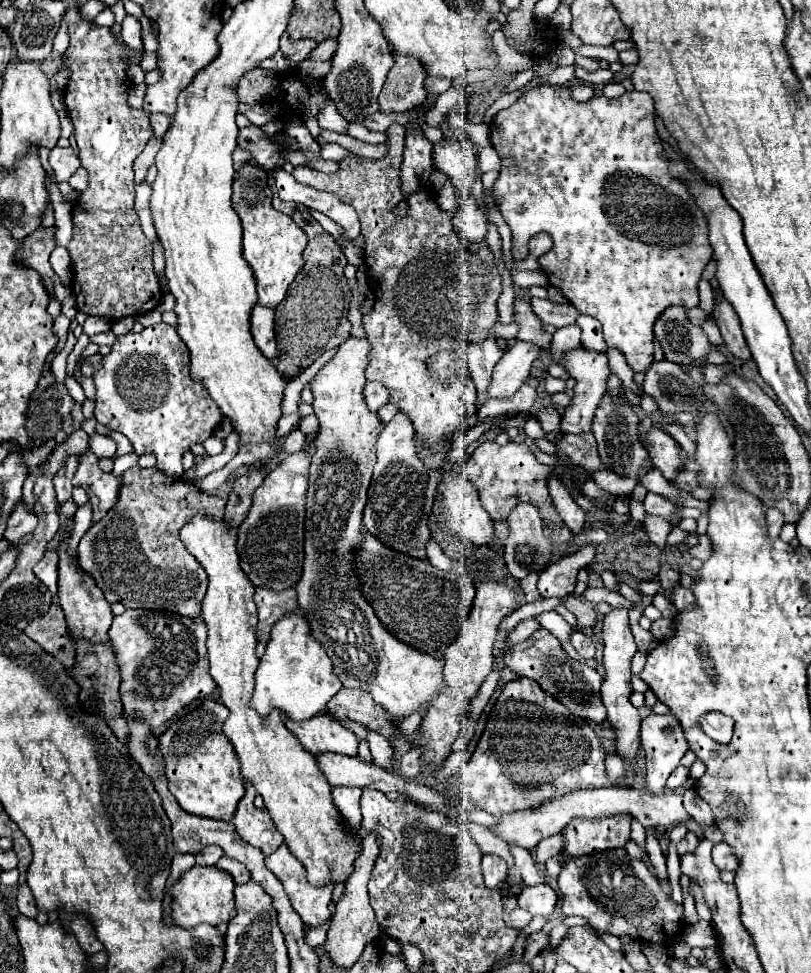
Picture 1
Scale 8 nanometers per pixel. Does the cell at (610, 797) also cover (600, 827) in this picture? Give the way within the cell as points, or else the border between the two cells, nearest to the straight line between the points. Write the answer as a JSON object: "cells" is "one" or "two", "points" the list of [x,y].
{"cells":"two","points":[[561,833],[562,829],[575,818],[595,819],[620,813],[630,814],[630,817],[632,817]]}

